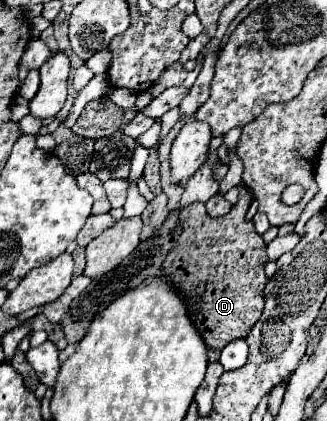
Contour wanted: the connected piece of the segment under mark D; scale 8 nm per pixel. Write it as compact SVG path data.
M244 184L238 186L238 202L224 216L212 218L206 212L204 202L194 202L180 210L184 232L172 252L168 252L162 264L162 278L182 296L188 316L200 332L204 344L210 350L222 350L228 342L244 338L252 324L260 318L264 308L264 264L268 262L266 244L254 230L252 220L246 220L246 212L252 202L252 194Z

